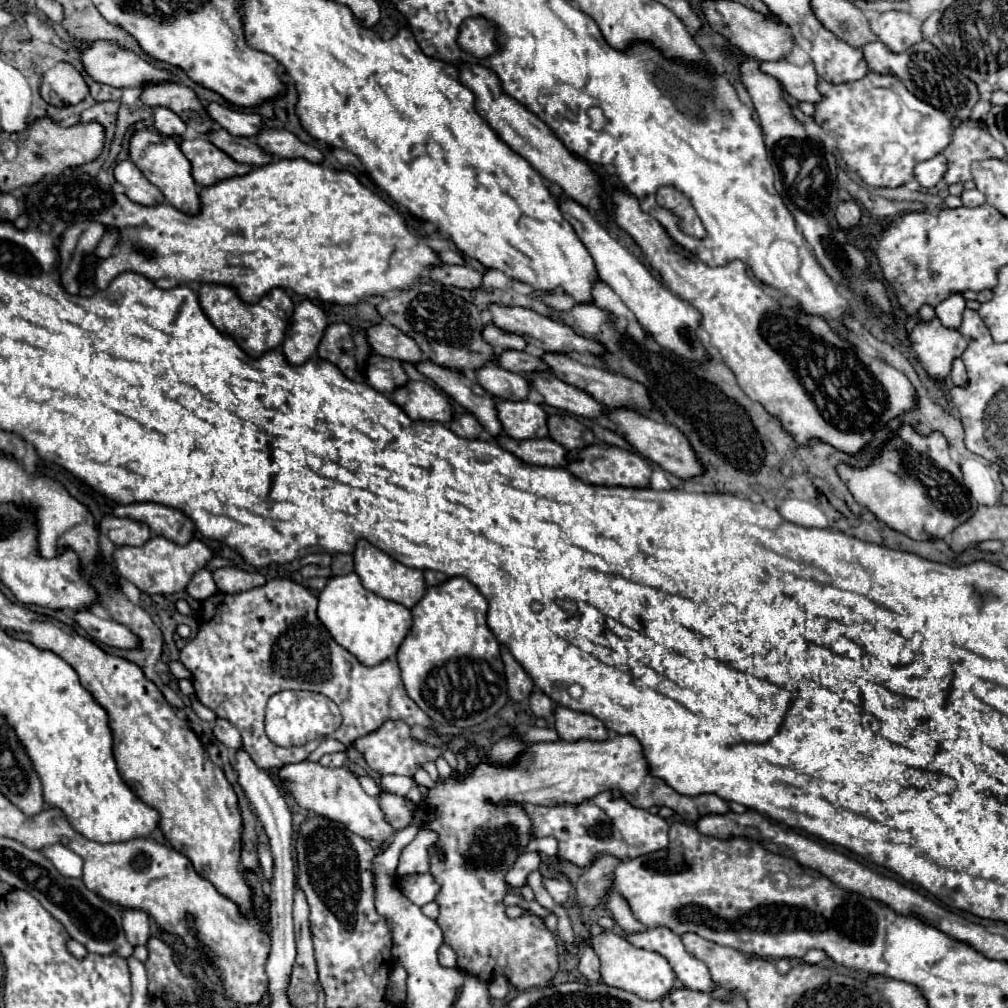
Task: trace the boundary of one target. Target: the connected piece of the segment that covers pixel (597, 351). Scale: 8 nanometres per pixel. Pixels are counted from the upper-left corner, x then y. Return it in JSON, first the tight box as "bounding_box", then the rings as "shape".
{"bounding_box":[487,303,605,355],"shape":[[[491,303],[487,307],[487,311],[491,313],[491,323],[503,331],[511,331],[511,333],[517,333],[521,337],[525,337],[527,343],[543,349],[543,351],[561,351],[561,349],[567,349],[567,351],[577,351],[581,355],[601,355],[605,349],[591,341],[591,339],[585,339],[577,333],[573,333],[571,327],[567,327],[565,323],[561,321],[553,321],[549,317],[543,317],[531,309],[525,309],[525,307],[505,307],[505,305],[497,305],[497,303]]]}

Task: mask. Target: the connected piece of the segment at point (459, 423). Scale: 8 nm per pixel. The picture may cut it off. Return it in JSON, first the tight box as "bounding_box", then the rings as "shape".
{"bounding_box":[449,413,481,439],"shape":[[[459,413],[457,415],[457,421],[453,419],[451,423],[449,423],[449,429],[455,433],[455,435],[459,435],[459,437],[465,437],[465,439],[475,439],[479,433],[481,433],[481,425],[479,425],[479,421],[471,415],[471,413]]]}

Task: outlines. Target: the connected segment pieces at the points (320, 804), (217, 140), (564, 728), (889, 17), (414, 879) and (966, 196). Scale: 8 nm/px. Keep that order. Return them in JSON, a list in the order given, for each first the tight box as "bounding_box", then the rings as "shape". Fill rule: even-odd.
[{"bounding_box":[277,759,395,845],"shape":[[[303,759],[299,763],[289,763],[277,769],[277,781],[283,789],[291,791],[299,803],[299,807],[313,811],[321,817],[327,817],[331,821],[343,823],[349,831],[355,831],[357,835],[363,835],[371,841],[371,845],[379,845],[387,841],[395,831],[385,821],[383,811],[379,809],[379,803],[375,797],[369,797],[359,781],[345,769],[345,767],[323,767],[317,761]]]},{"bounding_box":[207,127,271,165],"shape":[[[217,127],[217,129],[211,129],[207,133],[207,139],[219,147],[221,151],[225,151],[229,157],[233,157],[235,161],[239,163],[249,163],[249,165],[265,165],[267,161],[271,161],[271,155],[263,153],[259,149],[257,143],[253,143],[251,139],[247,137],[235,137],[235,135],[229,135],[225,129]]]},{"bounding_box":[553,705,607,741],"shape":[[[557,705],[553,711],[553,717],[555,717],[555,731],[565,741],[579,741],[579,739],[603,741],[607,739],[607,729],[603,721],[599,721],[597,717],[589,713],[581,713],[581,711],[573,711],[569,707]]]},{"bounding_box":[871,11,923,51],"shape":[[[885,11],[877,19],[871,19],[871,31],[883,41],[891,51],[907,51],[923,39],[923,21],[905,11]]]},{"bounding_box":[399,873,439,907],"shape":[[[431,873],[405,875],[399,879],[399,887],[405,893],[405,897],[419,907],[433,901],[439,893],[439,885],[435,883],[435,879],[431,879]]]},{"bounding_box":[961,189,985,207],"shape":[[[965,189],[961,195],[961,201],[965,207],[977,207],[977,205],[985,203],[985,195],[977,189]]]}]

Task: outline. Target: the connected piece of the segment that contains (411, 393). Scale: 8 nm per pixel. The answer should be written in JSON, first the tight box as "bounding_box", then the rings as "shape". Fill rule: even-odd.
{"bounding_box":[389,381,453,425],"shape":[[[407,381],[405,385],[397,387],[389,397],[413,421],[437,421],[447,425],[453,417],[449,399],[425,381]]]}

